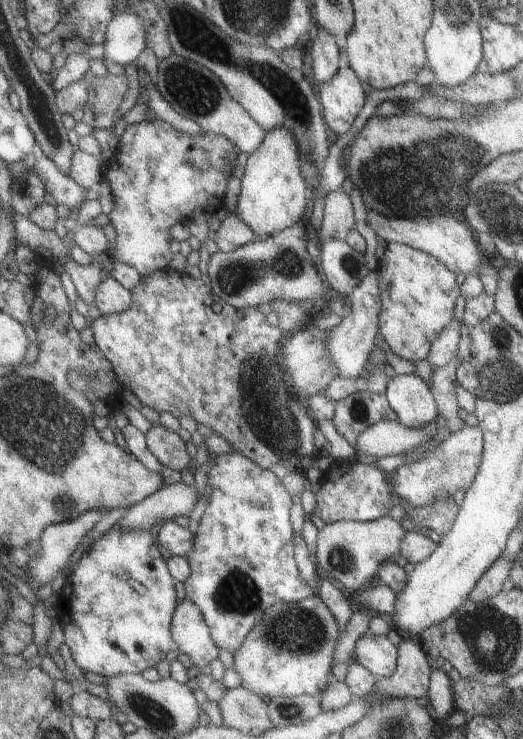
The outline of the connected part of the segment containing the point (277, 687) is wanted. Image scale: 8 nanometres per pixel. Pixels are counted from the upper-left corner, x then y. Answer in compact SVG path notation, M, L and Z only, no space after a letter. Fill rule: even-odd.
M317 594L298 602L272 605L264 612L262 620L247 634L246 640L235 652L233 667L240 673L240 687L244 687L264 699L321 694L331 681L333 654L339 634L340 630L334 615Z

